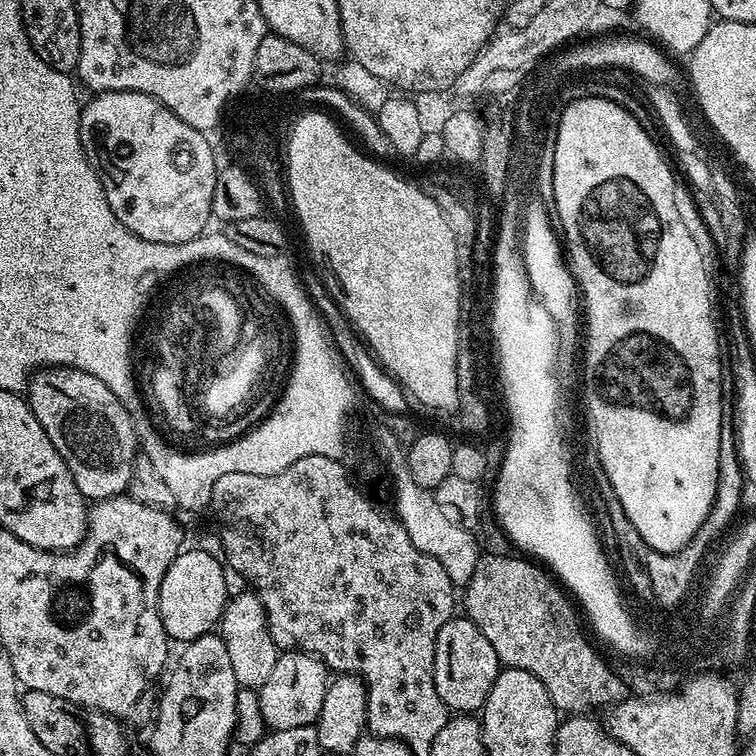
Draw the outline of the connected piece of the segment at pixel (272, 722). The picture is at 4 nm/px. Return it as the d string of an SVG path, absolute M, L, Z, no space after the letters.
M284 652L277 655L270 678L260 687L262 718L271 731L294 730L294 726L315 725L322 710L322 698L330 683L328 667L309 652Z

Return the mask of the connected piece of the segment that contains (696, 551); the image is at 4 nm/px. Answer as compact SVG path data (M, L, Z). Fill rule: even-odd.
M721 357L720 364L724 367L723 372L723 404L722 404L722 437L719 443L719 490L716 492L716 500L712 504L711 512L706 519L703 520L702 526L694 534L692 543L688 544L680 552L664 553L649 551L645 555L644 566L647 569L648 576L650 578L650 584L652 586L653 594L656 598L656 603L663 609L672 608L678 605L688 594L690 588L694 584L696 574L700 568L702 560L705 558L708 548L712 545L726 530L738 510L741 509L741 492L743 490L744 476L741 472L741 466L739 466L739 459L737 458L737 446L735 444L735 436L733 432L733 400L734 400L734 384L731 377L730 359L729 357Z

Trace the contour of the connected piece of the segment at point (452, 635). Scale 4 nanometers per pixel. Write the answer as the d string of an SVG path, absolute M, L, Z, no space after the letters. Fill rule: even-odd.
M453 615L452 619L446 622L446 626L438 630L434 650L434 686L438 690L438 698L442 698L444 705L453 713L479 713L501 667L498 654L494 652L493 646L490 646L489 639L466 615Z

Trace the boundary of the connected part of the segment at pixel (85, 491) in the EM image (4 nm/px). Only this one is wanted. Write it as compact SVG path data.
M45 366L33 371L28 381L26 399L34 418L38 418L42 430L46 430L46 438L50 438L50 442L54 442L54 450L62 454L85 501L95 502L127 493L138 455L138 441L134 422L126 406L122 406L122 402L114 394L114 390L106 386L106 382L98 382L94 374L86 374L77 368Z

